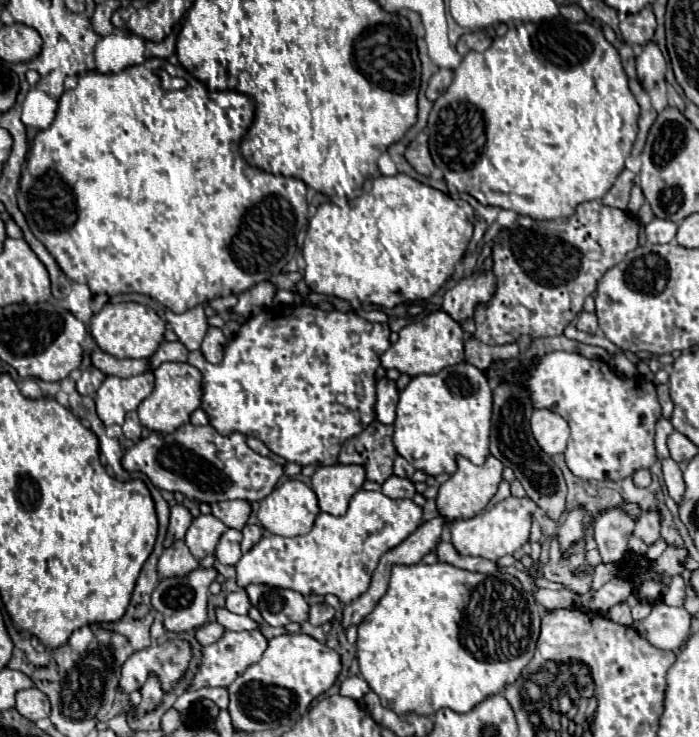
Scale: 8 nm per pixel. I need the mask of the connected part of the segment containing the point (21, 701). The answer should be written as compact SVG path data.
M36 687L24 689L16 695L16 709L30 721L46 719L50 717L50 699Z

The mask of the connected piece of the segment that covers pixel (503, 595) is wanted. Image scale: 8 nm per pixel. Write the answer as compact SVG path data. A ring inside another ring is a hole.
M416 563L416 565L394 565L392 567L392 577L390 577L386 595L378 601L374 611L358 625L356 647L358 647L358 663L360 663L362 677L366 679L370 689L380 697L382 705L386 705L388 709L394 709L398 715L406 715L406 713L434 715L438 709L452 709L456 713L468 713L472 707L482 703L486 697L502 693L506 685L512 685L518 679L520 671L528 665L528 661L534 655L538 635L540 635L540 607L534 599L534 593L530 591L530 587L526 587L526 593L524 593L524 585L518 577L514 577L506 571L496 571L490 575L470 573L470 571L462 571L448 563L434 563L434 565Z

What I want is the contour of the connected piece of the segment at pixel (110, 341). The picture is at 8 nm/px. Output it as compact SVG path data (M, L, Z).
M108 303L100 313L96 313L90 321L92 337L96 339L98 347L118 359L140 359L150 357L158 345L164 341L166 323L158 317L158 313L152 307L144 307L140 303Z

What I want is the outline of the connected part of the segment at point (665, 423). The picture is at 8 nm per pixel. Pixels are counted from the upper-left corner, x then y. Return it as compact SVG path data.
M660 419L656 423L656 453L658 453L658 459L668 459L670 453L668 453L668 447L666 447L666 439L668 435L674 431L672 423L668 419Z

